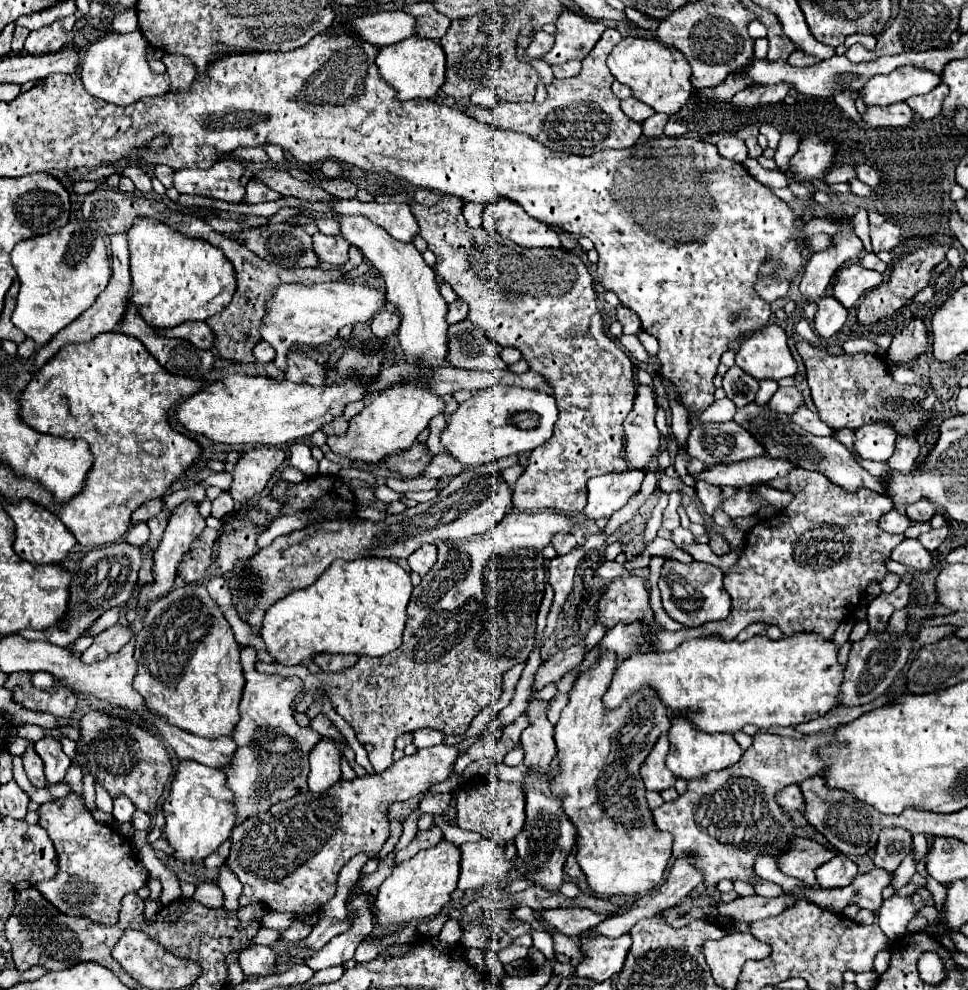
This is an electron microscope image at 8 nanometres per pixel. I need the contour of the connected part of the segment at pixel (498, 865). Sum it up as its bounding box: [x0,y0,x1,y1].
[458,840,510,890]

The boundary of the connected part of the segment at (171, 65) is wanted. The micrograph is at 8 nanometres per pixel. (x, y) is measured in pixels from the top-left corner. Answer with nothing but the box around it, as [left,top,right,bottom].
[162,54,196,92]

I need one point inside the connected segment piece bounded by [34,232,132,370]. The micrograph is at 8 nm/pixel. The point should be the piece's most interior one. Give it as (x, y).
(104, 316)

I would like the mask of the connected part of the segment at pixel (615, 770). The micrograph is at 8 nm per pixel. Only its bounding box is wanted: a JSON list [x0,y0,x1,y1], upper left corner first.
[552,652,672,896]

